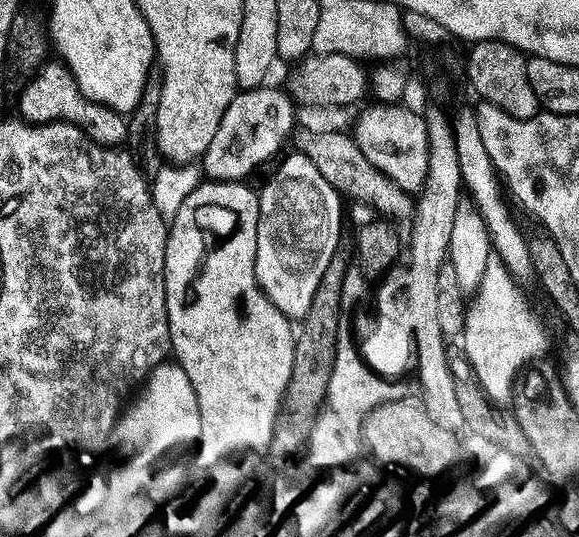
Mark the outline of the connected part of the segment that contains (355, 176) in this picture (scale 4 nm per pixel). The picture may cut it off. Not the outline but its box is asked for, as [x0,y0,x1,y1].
[293,129,416,222]

